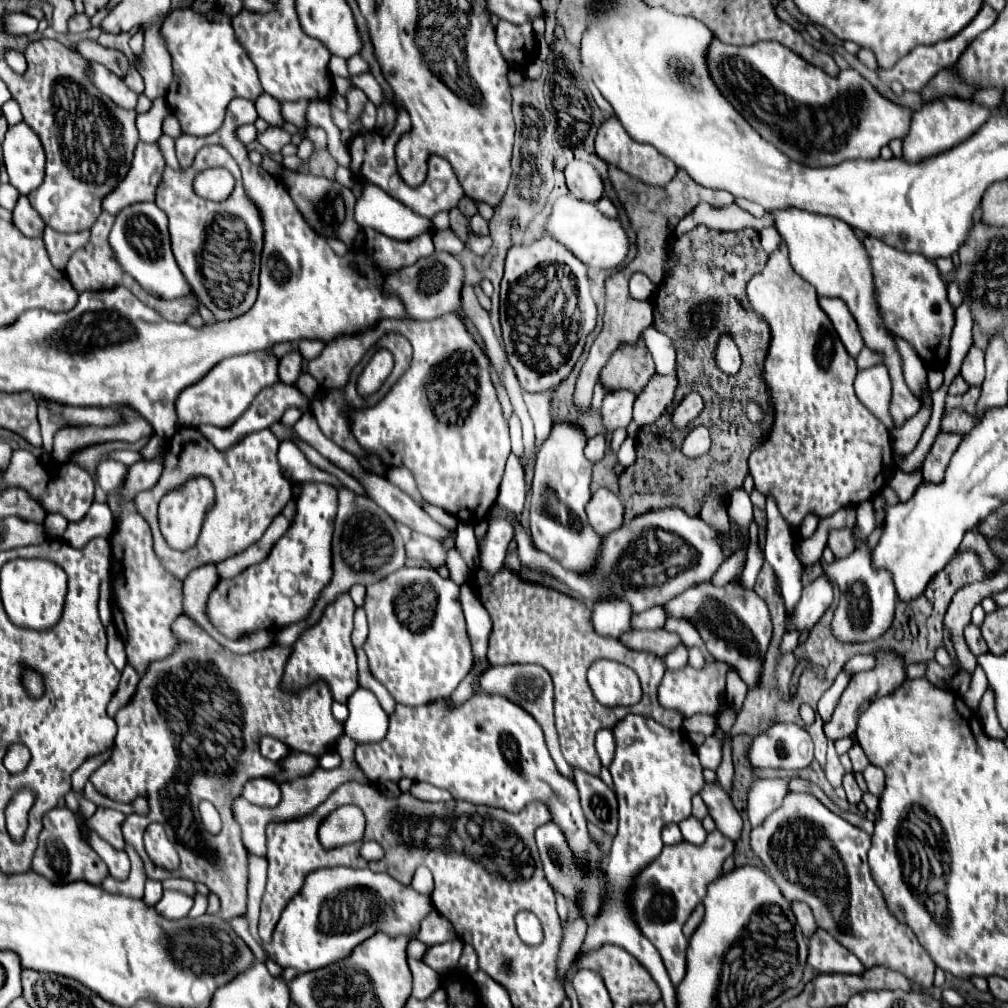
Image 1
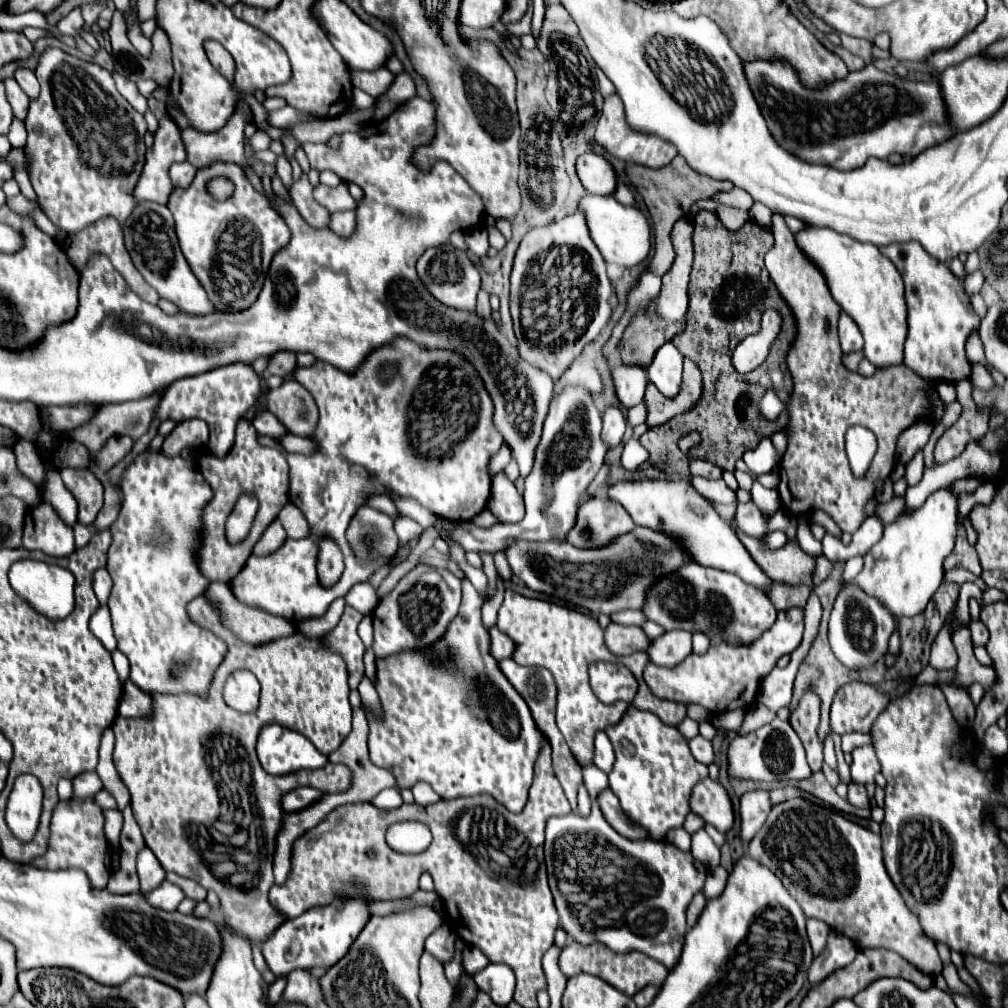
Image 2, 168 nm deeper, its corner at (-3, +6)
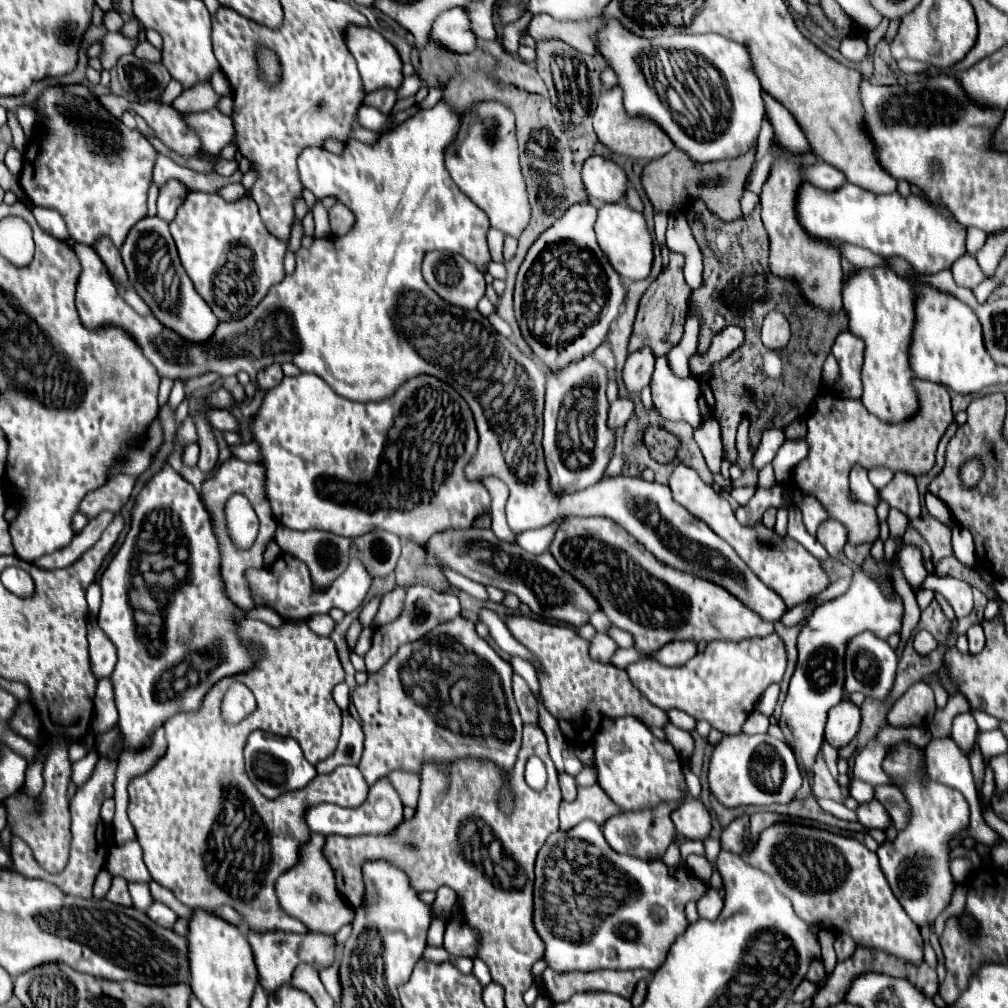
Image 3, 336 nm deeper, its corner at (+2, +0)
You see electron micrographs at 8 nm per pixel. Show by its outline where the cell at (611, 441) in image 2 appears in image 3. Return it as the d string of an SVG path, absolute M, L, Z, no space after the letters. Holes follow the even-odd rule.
M617 398L609 408L609 428L617 430L619 426L625 426L627 420L635 412L635 402L631 398Z

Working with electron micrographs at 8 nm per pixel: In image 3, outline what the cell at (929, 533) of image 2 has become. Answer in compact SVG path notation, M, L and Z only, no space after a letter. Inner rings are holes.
M903 546L899 552L899 558L893 560L887 568L885 562L877 564L871 556L865 560L863 568L865 572L853 574L851 588L847 594L839 596L837 600L817 608L809 618L807 624L801 628L797 638L797 668L789 684L787 698L783 702L781 720L779 726L785 734L785 738L791 742L799 768L805 776L805 768L811 768L815 762L815 756L823 742L823 728L827 720L829 708L837 706L843 700L843 688L845 688L845 650L847 644L861 632L869 630L877 638L887 640L891 634L899 634L901 630L901 618L903 618L903 602L897 594L893 598L885 598L877 586L877 580L873 576L883 576L891 582L891 572L895 566L901 566L907 582L911 586L923 584L927 578L927 570L923 566L921 550L917 546Z

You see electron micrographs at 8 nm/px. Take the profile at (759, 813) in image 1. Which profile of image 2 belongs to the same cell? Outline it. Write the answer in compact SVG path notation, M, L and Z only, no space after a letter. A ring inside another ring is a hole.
M752 790L740 798L740 818L742 818L740 836L746 844L762 828L770 810L772 810L772 802L768 790Z

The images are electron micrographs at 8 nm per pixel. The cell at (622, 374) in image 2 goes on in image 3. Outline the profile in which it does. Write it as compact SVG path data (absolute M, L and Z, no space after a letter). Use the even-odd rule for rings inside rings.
M641 348L629 354L623 368L623 382L629 392L641 392L649 382L655 368L655 354L651 348Z

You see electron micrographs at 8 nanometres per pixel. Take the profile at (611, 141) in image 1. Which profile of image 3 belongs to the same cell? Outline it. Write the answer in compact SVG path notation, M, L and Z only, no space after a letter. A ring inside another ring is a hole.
M619 86L601 92L601 96L597 100L595 114L593 114L593 128L595 128L597 138L609 150L619 152L619 154L625 154L625 156L635 158L635 160L637 158L655 160L655 158L665 156L673 148L671 138L663 132L661 126L657 126L653 120L649 120L645 116L629 116L625 112L625 106L623 106L623 90Z

